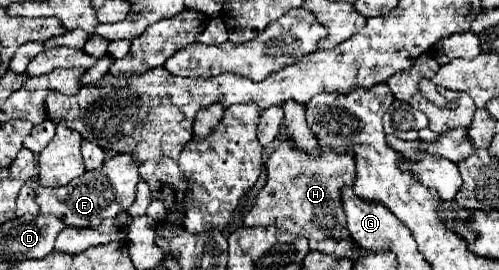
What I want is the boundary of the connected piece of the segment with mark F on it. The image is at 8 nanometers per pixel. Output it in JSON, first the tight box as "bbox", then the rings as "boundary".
{"bbox":[36,153,140,227],"boundary":[[[118,153],[100,169],[86,171],[82,177],[72,179],[64,187],[38,187],[36,203],[40,213],[58,217],[66,227],[98,227],[104,219],[116,217],[134,203],[136,183],[140,179],[138,167],[132,167],[128,161],[134,161],[130,153]]]}

